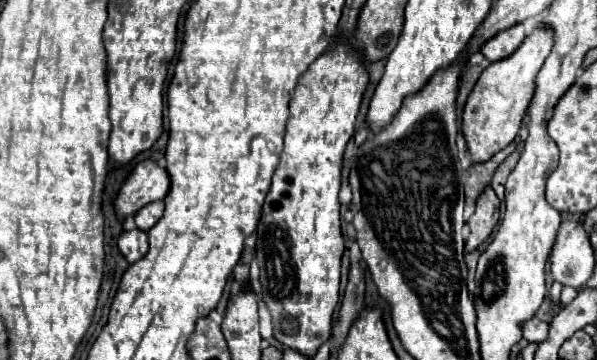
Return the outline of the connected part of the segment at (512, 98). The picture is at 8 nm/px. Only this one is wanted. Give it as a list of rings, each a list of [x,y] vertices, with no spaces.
[[[538,26],[532,30],[530,36],[524,38],[522,46],[514,54],[492,62],[480,74],[466,100],[462,114],[462,132],[472,154],[472,162],[486,162],[492,154],[496,154],[516,138],[522,124],[522,116],[526,114],[526,108],[536,90],[536,74],[548,58],[552,42],[554,32],[550,32],[550,28],[546,26]]]

